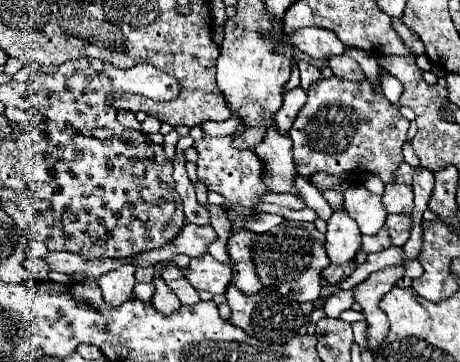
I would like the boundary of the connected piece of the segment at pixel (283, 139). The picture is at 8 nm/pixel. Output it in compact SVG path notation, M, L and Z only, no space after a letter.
M275 121L267 127L261 143L255 145L255 153L265 161L265 183L273 193L297 193L293 187L295 165L291 155L293 143L289 133L279 133Z

